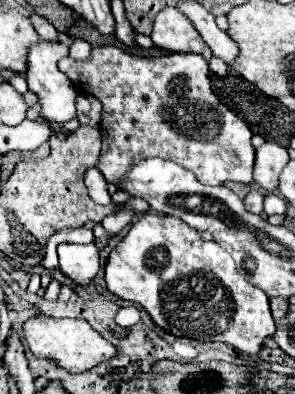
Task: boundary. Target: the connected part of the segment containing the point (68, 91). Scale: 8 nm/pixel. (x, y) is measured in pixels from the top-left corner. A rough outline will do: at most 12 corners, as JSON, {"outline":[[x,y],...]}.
{"outline":[[63,42],[29,50],[27,84],[43,122],[76,117],[75,84],[57,68]]}

